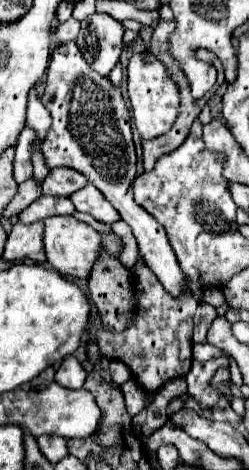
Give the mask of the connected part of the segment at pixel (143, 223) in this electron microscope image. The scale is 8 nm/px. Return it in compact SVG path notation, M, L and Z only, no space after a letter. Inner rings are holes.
M64 42L52 50L42 102L52 114L52 126L42 142L42 154L48 170L58 166L80 170L80 174L84 174L88 182L106 196L106 200L118 210L120 218L132 228L140 256L154 270L164 288L172 296L180 296L186 276L168 244L164 226L148 216L132 198L130 186L136 178L136 152L122 90L114 86L110 78L104 78L90 68L76 42Z

